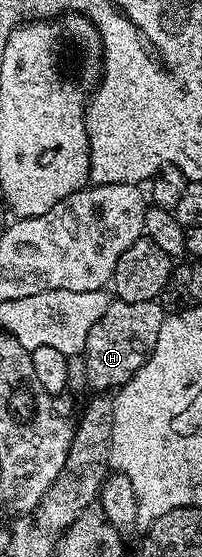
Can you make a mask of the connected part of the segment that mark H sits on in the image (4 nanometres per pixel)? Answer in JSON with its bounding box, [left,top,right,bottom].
[85,300,165,387]

